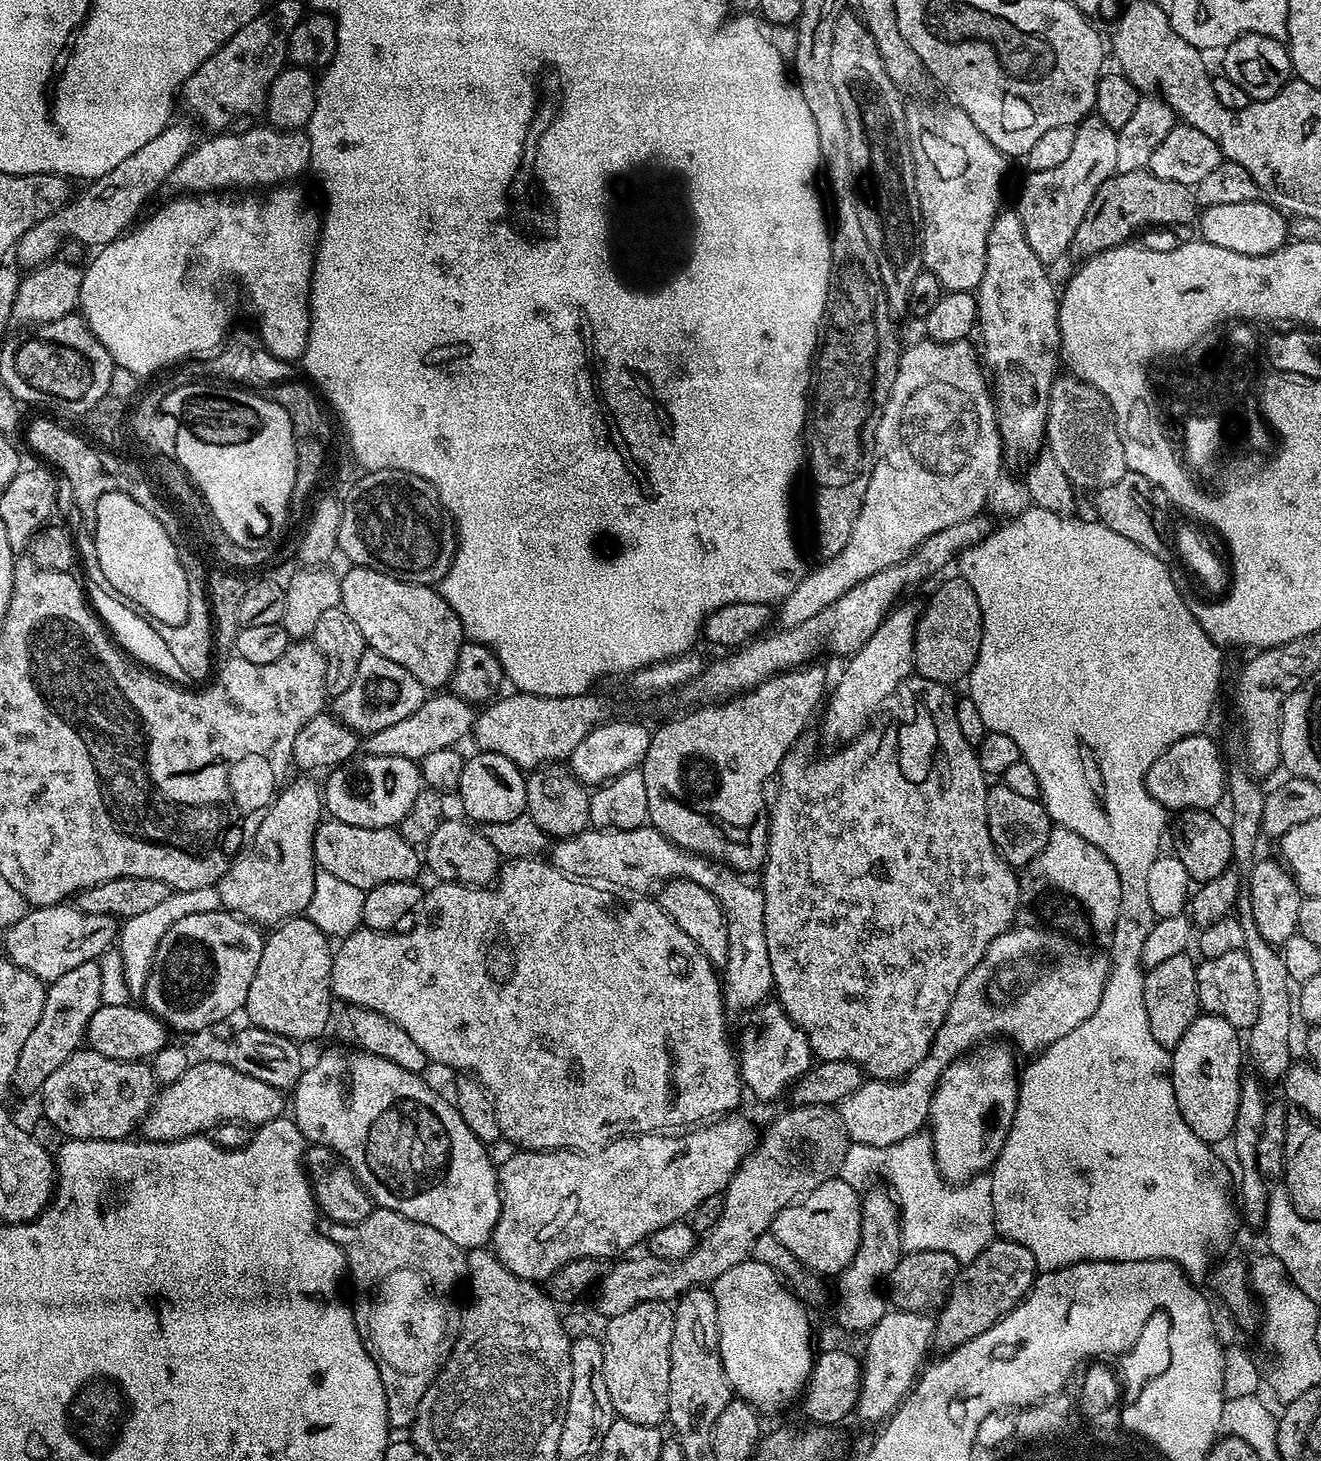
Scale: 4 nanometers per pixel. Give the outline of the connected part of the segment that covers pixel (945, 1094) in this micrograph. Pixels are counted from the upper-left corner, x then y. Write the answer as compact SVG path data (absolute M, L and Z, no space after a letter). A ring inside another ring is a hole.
M985 1043L955 1060L940 1075L930 1102L932 1153L942 1178L953 1184L963 1184L991 1169L1014 1122L1020 1089L1018 1067L1015 1058L996 1044Z

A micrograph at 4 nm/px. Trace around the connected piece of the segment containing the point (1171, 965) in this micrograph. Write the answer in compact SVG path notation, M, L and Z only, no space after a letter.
M1174 954L1174 958L1166 958L1166 962L1158 962L1158 966L1147 969L1144 977L1146 1018L1150 1018L1150 1034L1154 1034L1155 1040L1163 1048L1169 1050L1175 1048L1178 1038L1182 1038L1182 1034L1186 1034L1186 1030L1190 1030L1190 1022L1194 1022L1202 1012L1198 1002L1197 961L1195 959L1191 960L1190 957L1191 955L1188 954Z

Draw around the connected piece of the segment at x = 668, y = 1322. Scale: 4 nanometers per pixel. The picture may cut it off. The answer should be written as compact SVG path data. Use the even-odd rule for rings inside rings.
M642 1302L626 1314L607 1321L602 1335L604 1357L602 1370L606 1374L606 1390L610 1394L612 1411L621 1420L638 1422L655 1428L668 1418L670 1394L670 1334L674 1330L671 1303Z

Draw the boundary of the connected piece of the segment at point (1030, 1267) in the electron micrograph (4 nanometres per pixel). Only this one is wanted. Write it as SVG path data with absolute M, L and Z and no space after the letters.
M1003 1238L993 1239L990 1246L986 1246L986 1250L982 1250L982 1254L978 1254L978 1258L974 1258L970 1263L963 1265L960 1270L959 1276L956 1277L955 1282L952 1283L952 1291L948 1293L948 1299L944 1301L942 1307L939 1309L938 1315L935 1317L936 1329L932 1335L932 1343L939 1349L941 1353L953 1352L958 1346L962 1346L966 1342L970 1342L970 1338L978 1338L978 1334L986 1334L986 1330L990 1330L990 1326L994 1326L1002 1317L1010 1310L1014 1310L1032 1291L1032 1285L1036 1283L1038 1269L1034 1262L1034 1254L1030 1254L1030 1250L1026 1250L1026 1246L1018 1246L1018 1242L1013 1240L1005 1240Z

